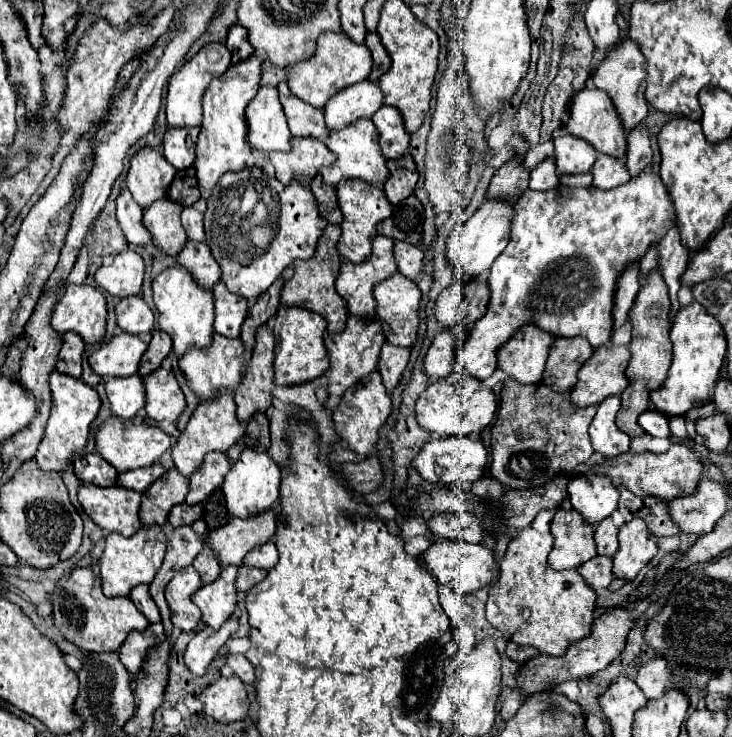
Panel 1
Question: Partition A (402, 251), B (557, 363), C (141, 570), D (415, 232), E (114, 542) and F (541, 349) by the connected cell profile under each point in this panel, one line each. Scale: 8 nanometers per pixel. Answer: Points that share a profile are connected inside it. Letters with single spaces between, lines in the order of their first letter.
A
B
C E
D
F

